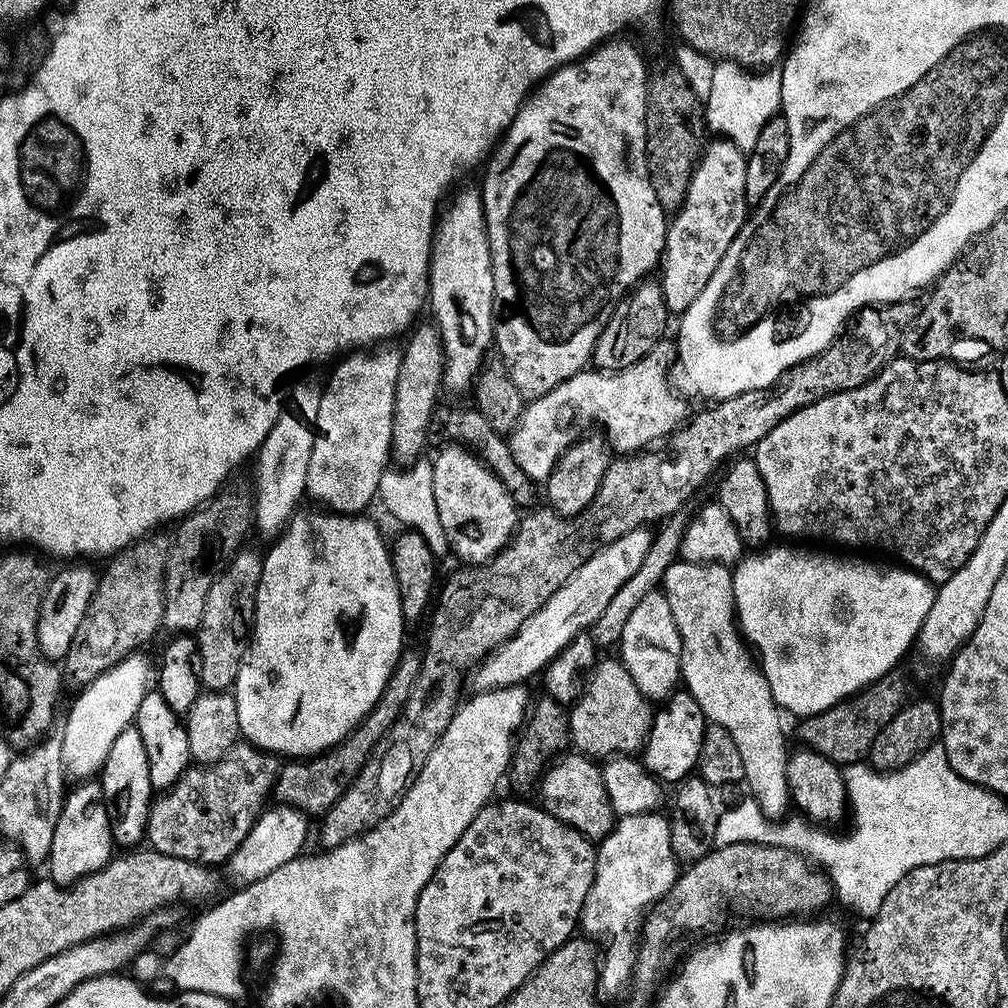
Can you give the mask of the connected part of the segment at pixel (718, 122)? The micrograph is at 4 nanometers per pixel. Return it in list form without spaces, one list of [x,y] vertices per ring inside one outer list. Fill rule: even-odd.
[[[719,61],[710,78],[704,98],[705,125],[719,137],[735,142],[745,152],[752,150],[760,130],[775,116],[781,100],[781,67],[772,66],[758,73],[732,61]]]

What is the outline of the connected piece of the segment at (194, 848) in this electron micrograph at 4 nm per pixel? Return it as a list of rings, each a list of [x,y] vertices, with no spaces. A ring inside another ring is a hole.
[[[238,742],[226,750],[218,762],[189,766],[173,788],[152,801],[146,833],[151,851],[205,866],[231,860],[269,803],[281,767],[273,753],[247,742]]]

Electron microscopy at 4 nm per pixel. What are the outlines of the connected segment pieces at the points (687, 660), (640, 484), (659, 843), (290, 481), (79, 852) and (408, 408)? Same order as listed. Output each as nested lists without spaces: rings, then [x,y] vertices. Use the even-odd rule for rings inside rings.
[[[681,558],[666,570],[662,591],[670,602],[670,610],[674,610],[674,622],[682,638],[683,687],[702,706],[705,721],[720,724],[734,738],[742,753],[743,783],[752,787],[751,795],[766,815],[780,818],[790,808],[786,780],[790,747],[784,741],[781,709],[770,694],[759,663],[750,655],[749,645],[740,635],[732,573],[727,564],[699,564]]]
[[[868,316],[865,320],[858,320],[856,318],[849,320],[830,346],[826,346],[818,355],[804,361],[799,367],[792,368],[787,372],[787,378],[781,379],[771,388],[739,392],[725,400],[717,400],[711,406],[704,406],[696,417],[693,415],[687,423],[677,427],[676,431],[657,447],[661,447],[657,452],[641,450],[613,459],[608,465],[606,474],[602,474],[602,486],[598,486],[594,502],[590,502],[586,510],[582,510],[576,516],[563,516],[547,506],[533,507],[525,511],[528,512],[525,516],[523,513],[519,517],[511,540],[493,560],[488,560],[485,564],[460,566],[445,584],[443,581],[438,599],[430,612],[432,625],[428,628],[428,641],[425,642],[424,648],[422,647],[420,673],[418,682],[414,682],[410,702],[406,702],[398,722],[394,722],[394,726],[386,730],[382,742],[374,746],[370,758],[366,758],[366,766],[358,770],[358,778],[350,782],[346,794],[342,794],[342,798],[338,798],[338,802],[334,802],[334,806],[330,806],[330,810],[325,812],[319,821],[323,847],[328,850],[337,848],[339,844],[345,844],[346,841],[369,832],[399,806],[406,789],[415,782],[422,766],[426,766],[426,758],[430,758],[434,746],[438,746],[438,738],[442,738],[446,726],[450,726],[452,716],[462,700],[460,687],[466,684],[469,673],[499,644],[506,643],[522,626],[522,622],[526,622],[530,614],[537,612],[548,601],[550,594],[554,594],[554,590],[563,586],[566,578],[570,578],[570,574],[574,574],[574,570],[582,566],[582,562],[586,562],[610,542],[622,538],[622,534],[630,534],[630,530],[635,528],[655,525],[675,514],[679,508],[685,507],[689,503],[687,500],[707,482],[716,467],[719,469],[725,461],[735,457],[739,453],[736,452],[739,448],[755,449],[756,443],[766,434],[770,434],[770,430],[774,430],[779,420],[785,420],[792,412],[798,411],[806,404],[818,402],[825,395],[854,390],[867,380],[874,379],[890,359],[888,344],[884,339],[891,334],[892,328],[884,324],[880,316]]]
[[[653,810],[619,817],[612,832],[599,841],[596,848],[596,873],[590,886],[590,894],[586,894],[586,902],[582,906],[579,927],[582,932],[584,928],[585,937],[591,938],[602,949],[598,960],[598,992],[601,997],[616,996],[623,988],[625,991],[631,985],[636,970],[638,933],[644,923],[645,913],[653,904],[657,904],[676,882],[678,861],[670,840],[670,820],[667,815],[659,816],[660,814],[659,811]]]
[[[297,379],[292,389],[287,389],[282,407],[270,434],[260,443],[255,457],[256,492],[254,491],[254,528],[267,538],[275,538],[288,527],[293,512],[301,507],[300,499],[306,496],[306,470],[310,466],[310,450],[314,450],[314,427],[318,406],[324,389],[321,381]]]
[[[80,782],[75,786],[77,788],[64,797],[58,826],[54,826],[54,843],[46,861],[47,875],[61,886],[74,885],[82,877],[100,872],[114,856],[110,818],[106,814],[106,802],[99,783]]]
[[[417,323],[411,329],[407,337],[408,345],[403,345],[400,354],[400,365],[398,366],[398,382],[394,386],[394,412],[392,414],[392,451],[391,459],[397,465],[407,466],[421,455],[420,452],[428,444],[428,422],[432,417],[432,411],[436,409],[438,401],[441,399],[442,385],[444,382],[444,347],[440,330],[435,323]]]

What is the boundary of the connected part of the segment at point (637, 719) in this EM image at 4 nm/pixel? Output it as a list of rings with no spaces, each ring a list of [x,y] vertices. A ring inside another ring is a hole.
[[[618,658],[601,659],[592,672],[592,679],[584,688],[584,693],[571,705],[568,713],[568,735],[577,753],[587,757],[611,758],[636,754],[648,741],[648,731],[652,728],[653,705],[634,686],[630,670]]]

